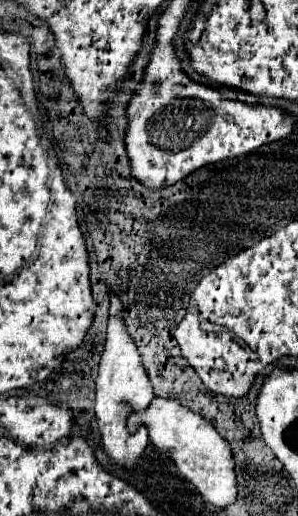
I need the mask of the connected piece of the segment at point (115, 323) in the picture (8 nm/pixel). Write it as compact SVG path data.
M110 291L110 309L108 309L110 319L108 319L106 349L102 353L98 379L96 379L96 417L102 433L102 447L110 455L110 459L120 465L136 465L148 445L148 429L142 425L142 429L138 429L136 433L128 433L126 429L128 415L146 409L156 395L152 391L152 383L142 365L136 343L126 331L120 307L122 307L120 297L114 291Z

